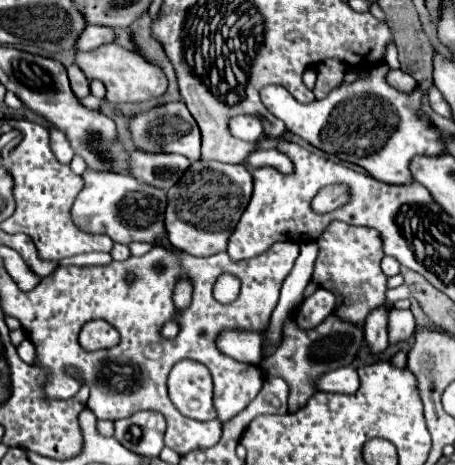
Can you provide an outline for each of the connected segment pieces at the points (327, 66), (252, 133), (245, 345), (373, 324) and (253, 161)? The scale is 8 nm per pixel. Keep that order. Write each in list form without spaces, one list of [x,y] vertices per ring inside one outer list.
[[[329,58],[317,66],[317,84],[313,88],[315,98],[325,98],[335,86],[341,84],[347,72],[347,64],[337,58]]]
[[[235,116],[229,120],[229,130],[233,136],[243,140],[259,140],[265,136],[261,118],[257,116]]]
[[[225,328],[217,336],[217,348],[225,356],[249,365],[259,365],[263,360],[261,332],[245,332],[239,328]]]
[[[383,308],[369,314],[365,324],[365,342],[371,354],[379,354],[387,348],[387,312]]]
[[[259,150],[259,152],[253,152],[247,158],[247,166],[251,166],[251,168],[271,166],[271,168],[277,168],[279,172],[285,172],[285,174],[293,172],[293,162],[283,152],[277,152],[277,150]]]

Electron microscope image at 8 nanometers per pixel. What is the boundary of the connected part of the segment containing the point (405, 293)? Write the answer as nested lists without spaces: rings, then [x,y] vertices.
[[[402,284],[394,289],[387,289],[386,292],[387,299],[391,303],[395,303],[399,300],[406,299],[410,297],[410,290],[406,284]]]

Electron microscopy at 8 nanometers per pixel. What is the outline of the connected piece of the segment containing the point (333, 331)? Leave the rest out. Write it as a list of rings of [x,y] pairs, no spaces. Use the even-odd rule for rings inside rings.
[[[333,314],[327,316],[325,322],[321,322],[319,326],[315,326],[311,330],[297,328],[295,320],[291,320],[291,316],[287,316],[287,320],[283,324],[283,344],[279,346],[279,350],[273,356],[269,356],[261,362],[261,368],[267,370],[267,374],[281,376],[287,380],[287,384],[291,386],[289,412],[297,412],[299,408],[305,406],[309,396],[315,394],[313,380],[319,378],[323,372],[329,372],[331,368],[349,366],[353,362],[357,350],[361,348],[361,344],[363,344],[363,328],[359,328],[355,324],[347,324]]]

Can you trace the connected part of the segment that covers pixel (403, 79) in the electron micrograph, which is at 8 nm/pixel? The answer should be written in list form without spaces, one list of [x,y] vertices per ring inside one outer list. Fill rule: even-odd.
[[[391,70],[391,72],[387,74],[387,82],[389,82],[395,90],[399,90],[399,92],[403,92],[403,94],[409,94],[409,92],[413,92],[413,90],[417,88],[417,82],[413,80],[413,76],[409,76],[409,74],[403,72],[403,70]]]

